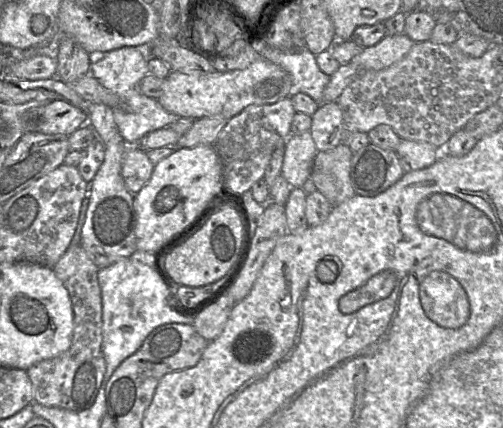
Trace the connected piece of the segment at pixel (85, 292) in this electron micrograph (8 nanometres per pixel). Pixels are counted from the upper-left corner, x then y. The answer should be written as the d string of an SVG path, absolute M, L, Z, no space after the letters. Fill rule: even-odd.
M71 244L53 270L68 290L74 329L70 348L61 355L42 360L27 369L33 386L34 401L48 407L75 412L90 408L98 395L106 372L102 351L102 296L98 281L99 268L81 244Z

